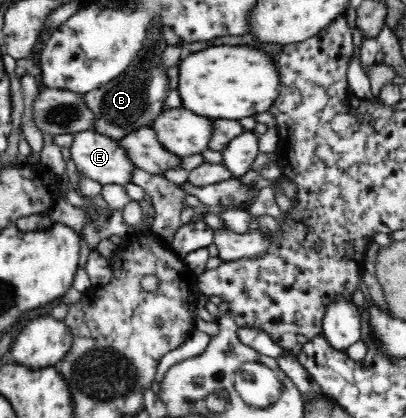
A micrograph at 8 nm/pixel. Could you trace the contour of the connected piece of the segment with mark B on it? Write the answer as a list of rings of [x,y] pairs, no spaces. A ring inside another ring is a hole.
[[[155,20],[147,28],[147,35],[142,41],[139,55],[123,75],[114,77],[107,85],[98,87],[83,94],[85,104],[95,113],[93,131],[107,134],[111,139],[120,140],[125,135],[139,128],[151,128],[169,95],[169,79],[162,63],[163,51],[168,46],[163,32],[159,30],[159,22]]]

